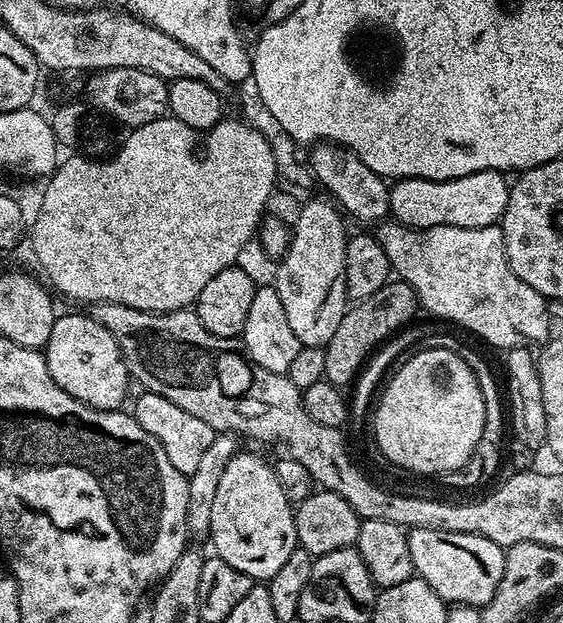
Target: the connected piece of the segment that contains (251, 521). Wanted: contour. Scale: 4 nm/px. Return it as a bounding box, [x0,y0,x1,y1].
[209,449,299,581]

